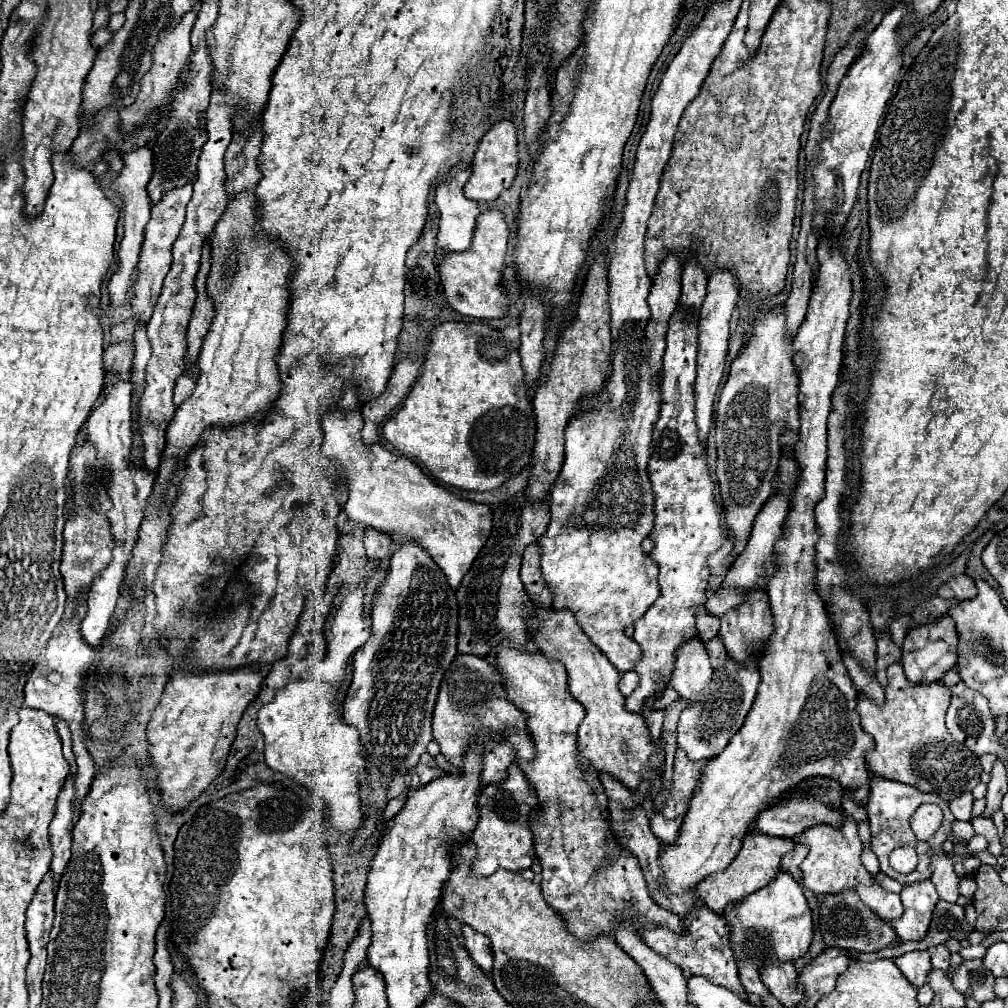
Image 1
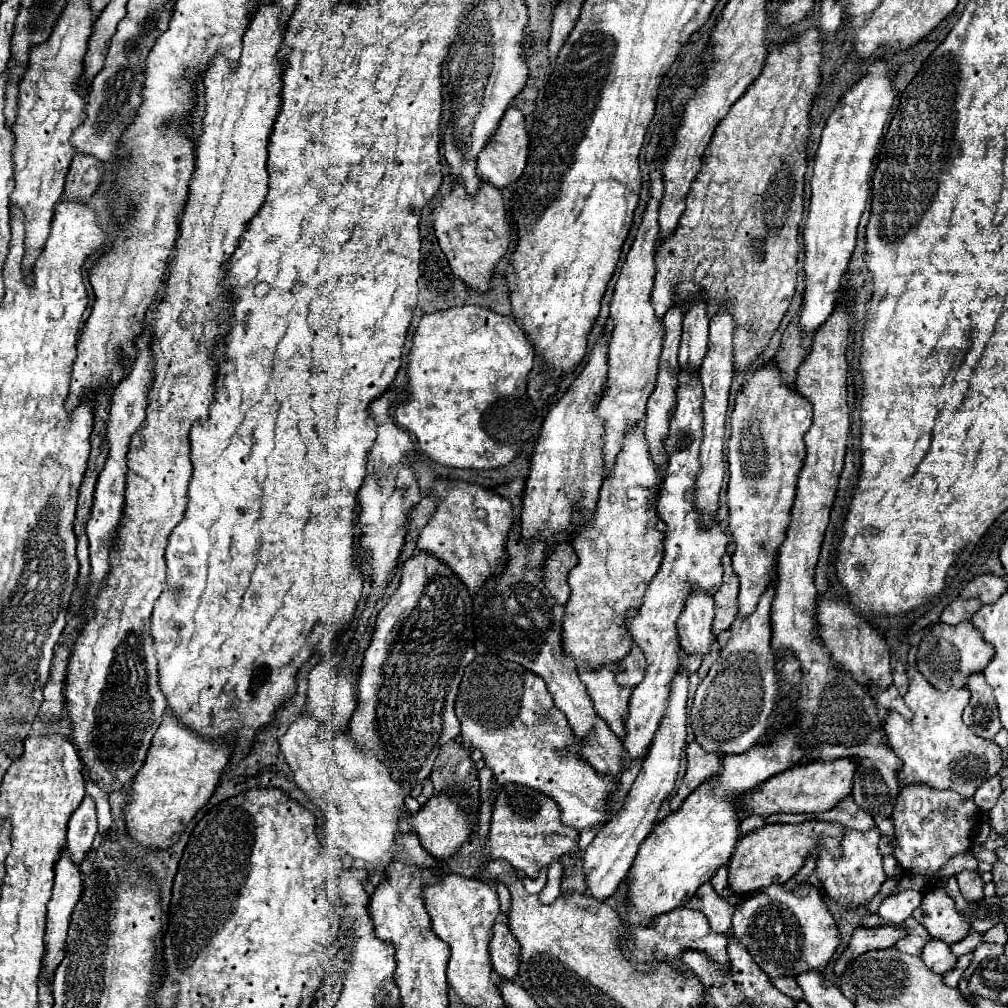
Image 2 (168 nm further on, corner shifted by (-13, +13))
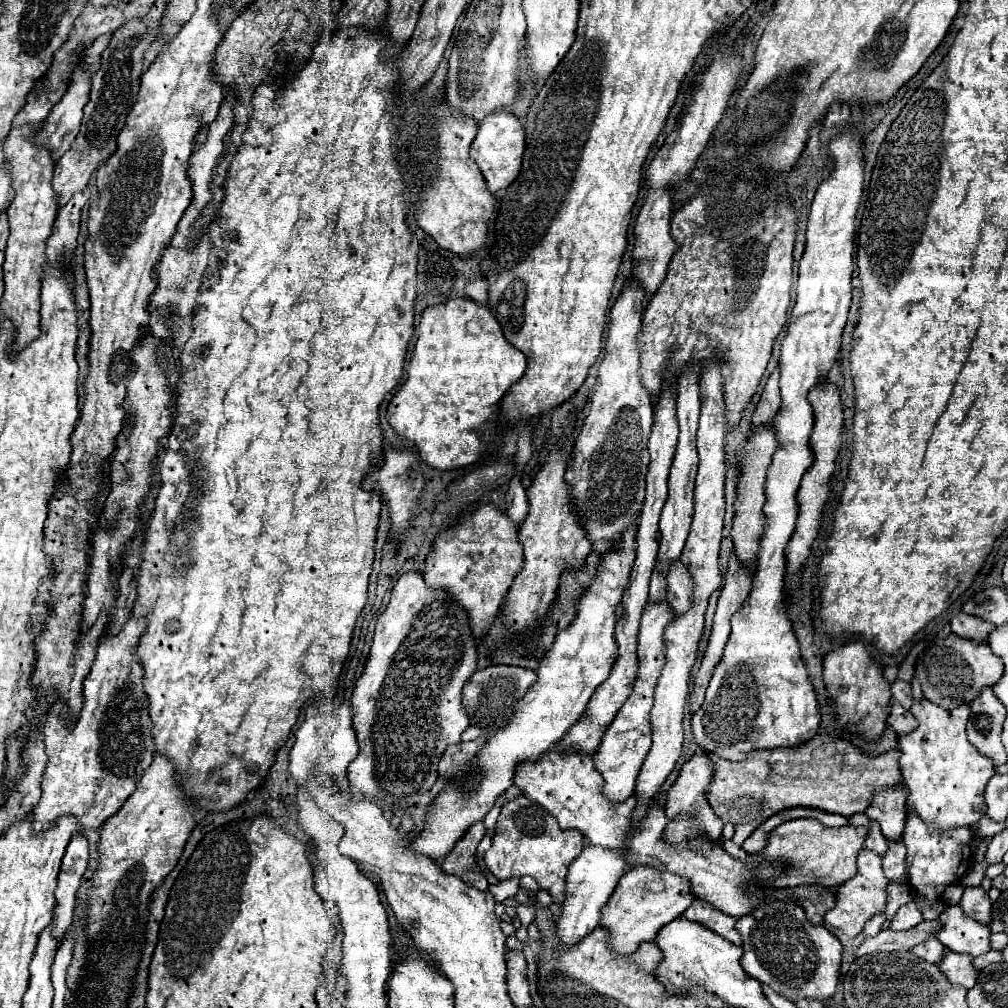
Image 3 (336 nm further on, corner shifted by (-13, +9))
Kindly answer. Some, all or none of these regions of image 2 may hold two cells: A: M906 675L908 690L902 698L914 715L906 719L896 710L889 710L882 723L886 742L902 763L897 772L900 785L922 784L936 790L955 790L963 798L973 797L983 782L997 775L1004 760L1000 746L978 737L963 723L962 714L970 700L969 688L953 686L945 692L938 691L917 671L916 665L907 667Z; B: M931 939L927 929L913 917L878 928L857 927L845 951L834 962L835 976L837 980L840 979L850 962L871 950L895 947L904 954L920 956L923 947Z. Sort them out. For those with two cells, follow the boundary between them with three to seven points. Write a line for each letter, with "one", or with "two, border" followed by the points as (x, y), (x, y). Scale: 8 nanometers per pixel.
A: one
B: two, border (894, 925), (904, 932), (894, 944), (895, 946)

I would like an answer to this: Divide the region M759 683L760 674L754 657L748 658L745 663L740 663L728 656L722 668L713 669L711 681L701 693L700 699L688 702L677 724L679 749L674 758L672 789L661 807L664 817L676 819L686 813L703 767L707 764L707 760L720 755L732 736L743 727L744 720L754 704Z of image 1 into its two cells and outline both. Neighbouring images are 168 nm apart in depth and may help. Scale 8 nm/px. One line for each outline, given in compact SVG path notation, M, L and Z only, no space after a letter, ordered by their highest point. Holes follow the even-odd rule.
M729 657L720 669L713 669L713 675L700 699L688 702L680 714L677 724L679 748L686 751L692 761L713 759L724 751L732 736L743 727L744 720L754 704L760 683L760 674L754 657L740 663Z
M682 748L675 754L672 789L661 807L661 813L667 819L683 817L686 813L692 793L702 775L702 769L707 764L707 760L690 760Z

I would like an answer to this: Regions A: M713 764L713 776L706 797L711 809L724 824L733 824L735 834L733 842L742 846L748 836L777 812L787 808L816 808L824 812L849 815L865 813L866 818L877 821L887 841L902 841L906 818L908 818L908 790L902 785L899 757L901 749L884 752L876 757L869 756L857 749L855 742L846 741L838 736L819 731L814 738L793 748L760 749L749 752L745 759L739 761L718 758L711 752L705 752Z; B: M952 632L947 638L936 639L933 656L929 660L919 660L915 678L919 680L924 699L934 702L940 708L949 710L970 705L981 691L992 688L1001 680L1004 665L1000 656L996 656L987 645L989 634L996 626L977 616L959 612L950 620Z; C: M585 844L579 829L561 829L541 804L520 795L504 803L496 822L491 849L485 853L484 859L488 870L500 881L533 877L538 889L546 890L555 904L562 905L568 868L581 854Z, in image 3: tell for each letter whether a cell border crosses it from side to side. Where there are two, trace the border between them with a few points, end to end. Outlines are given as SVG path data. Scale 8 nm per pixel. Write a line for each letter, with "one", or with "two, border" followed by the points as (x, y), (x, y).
A: two, border (901, 785), (880, 789), (872, 797), (864, 812)
B: two, border (953, 633), (976, 643), (985, 643)
C: one

